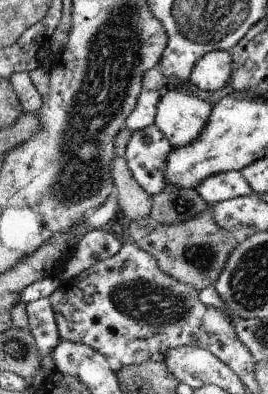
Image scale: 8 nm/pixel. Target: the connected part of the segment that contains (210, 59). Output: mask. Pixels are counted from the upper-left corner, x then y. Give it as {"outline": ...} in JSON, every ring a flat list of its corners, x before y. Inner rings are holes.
{"outline":[[210,51,196,64,190,76,193,88,200,88,206,92,215,92,216,96,228,92,228,80,233,76,233,56,228,51]]}

